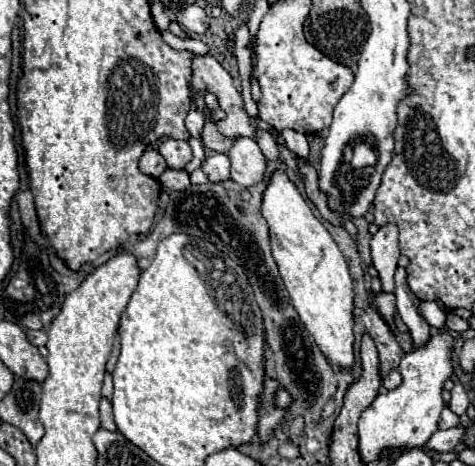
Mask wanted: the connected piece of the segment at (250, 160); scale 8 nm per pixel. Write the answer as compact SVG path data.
M237 137L227 153L231 161L231 181L241 187L251 187L263 179L265 157L251 137Z

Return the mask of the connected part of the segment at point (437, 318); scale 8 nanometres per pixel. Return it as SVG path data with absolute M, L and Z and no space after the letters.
M427 301L427 303L421 303L421 305L419 305L419 309L421 309L423 319L425 319L431 327L435 327L435 329L445 327L445 317L447 317L447 313L445 313L437 303Z

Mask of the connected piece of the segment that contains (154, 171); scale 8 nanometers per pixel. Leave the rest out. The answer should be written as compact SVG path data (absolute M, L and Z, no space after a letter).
M149 149L143 153L143 157L139 159L139 171L153 177L153 179L159 179L159 175L167 169L167 163L165 159L155 151L155 149Z

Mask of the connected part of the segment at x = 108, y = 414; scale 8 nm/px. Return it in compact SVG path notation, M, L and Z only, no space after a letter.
M107 399L101 401L101 427L107 431L117 431L115 423L113 423L113 411L111 411L111 403Z

